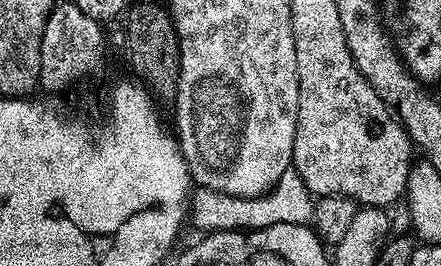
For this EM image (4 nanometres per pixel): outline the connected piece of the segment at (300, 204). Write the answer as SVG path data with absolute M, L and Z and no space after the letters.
M290 170L283 174L283 178L279 178L277 184L281 188L279 194L270 191L248 201L238 196L225 196L222 192L210 188L198 187L191 196L191 224L193 220L194 226L202 228L200 231L205 234L266 228L272 224L309 224L313 219L315 200L307 190L303 178L299 178L297 172Z

